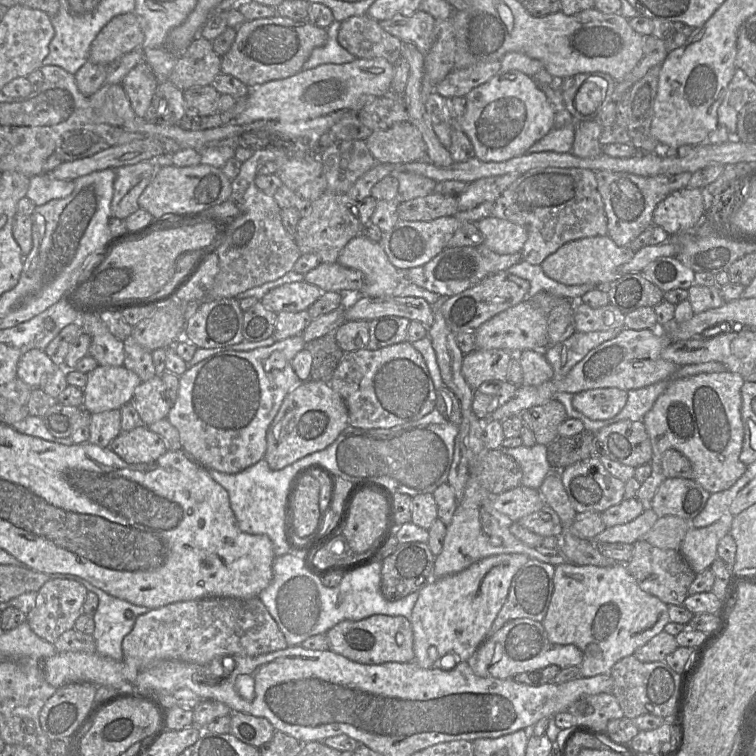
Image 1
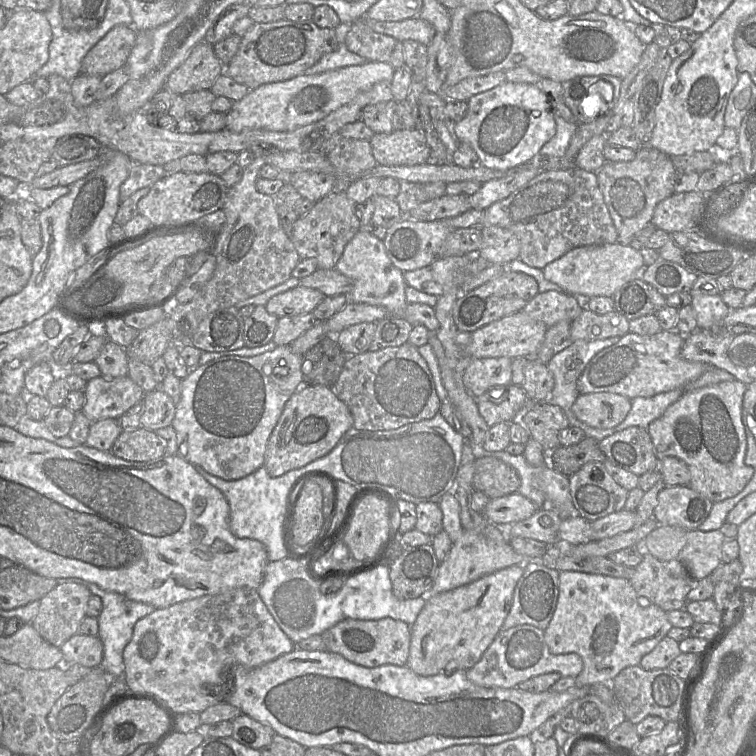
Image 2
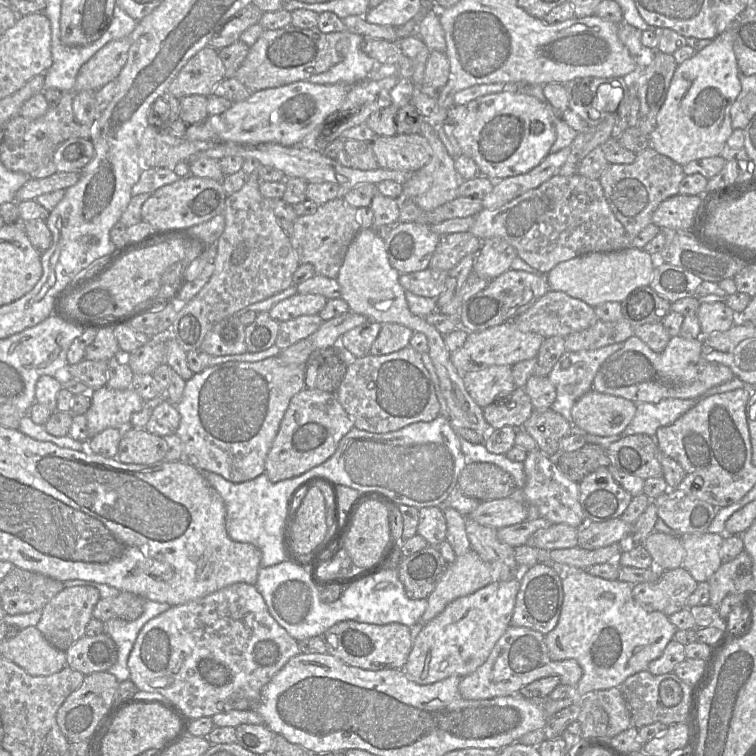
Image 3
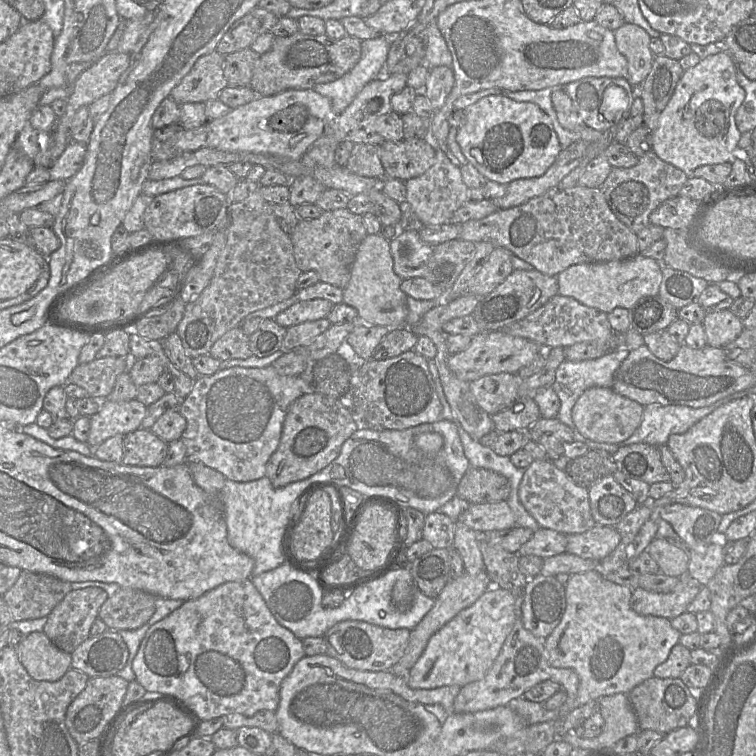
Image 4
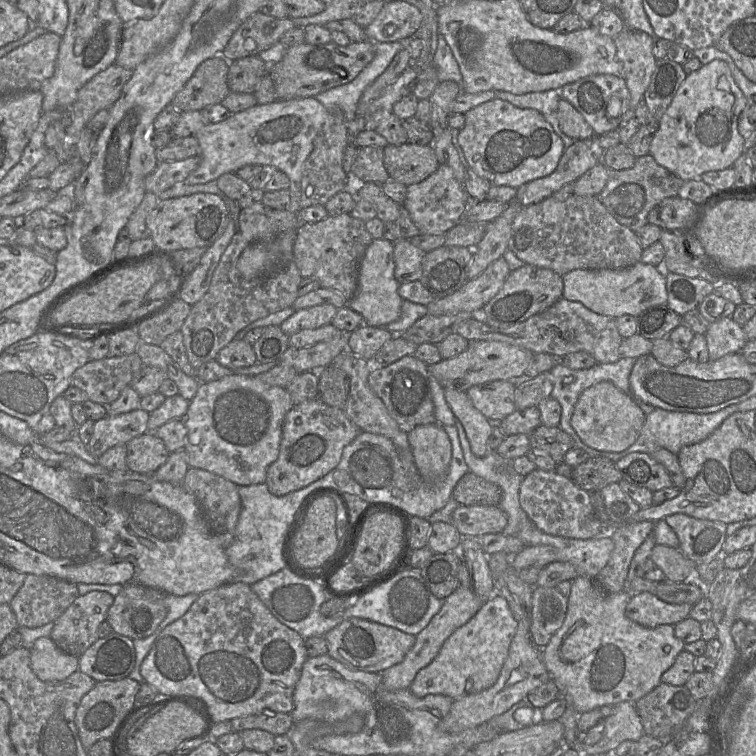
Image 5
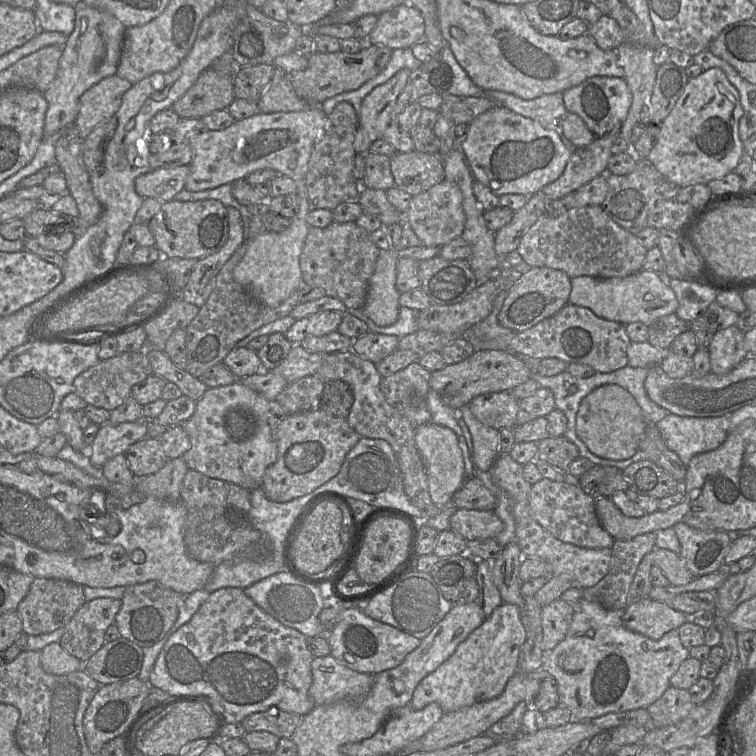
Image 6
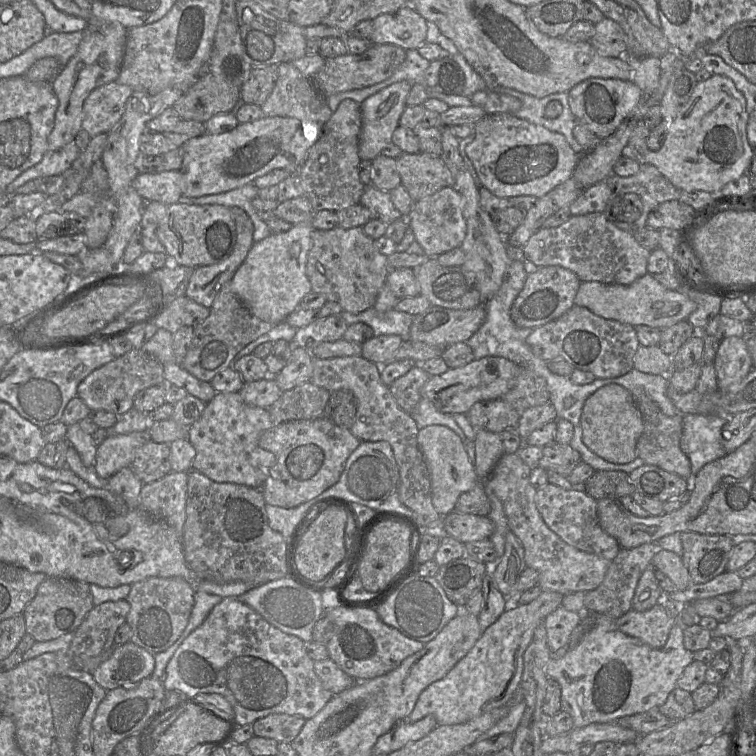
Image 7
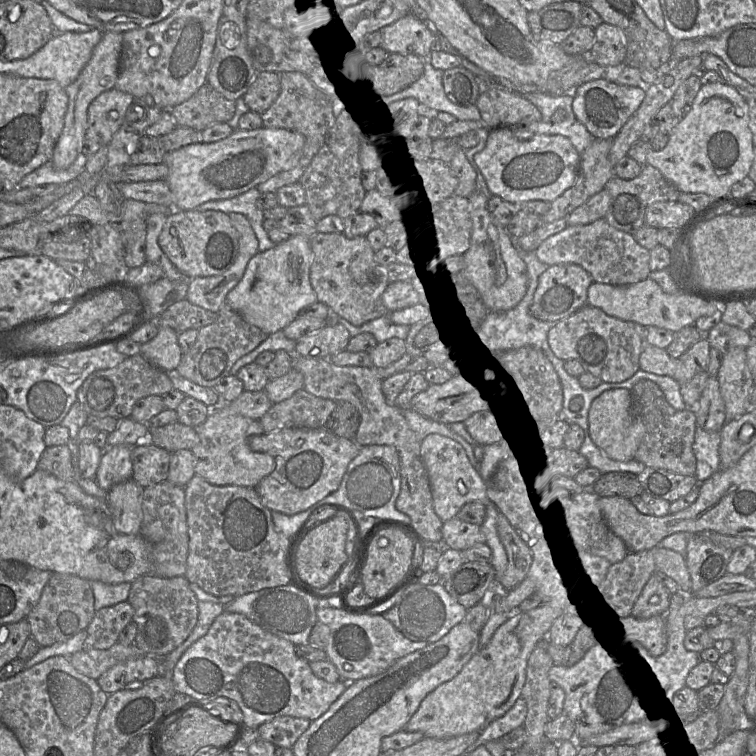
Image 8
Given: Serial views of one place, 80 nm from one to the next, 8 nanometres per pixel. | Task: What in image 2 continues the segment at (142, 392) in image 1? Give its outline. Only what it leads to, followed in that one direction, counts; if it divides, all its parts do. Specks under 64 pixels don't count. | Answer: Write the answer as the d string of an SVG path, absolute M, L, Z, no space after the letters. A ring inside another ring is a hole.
M161 387L145 393L140 426L151 431L172 425L176 406Z

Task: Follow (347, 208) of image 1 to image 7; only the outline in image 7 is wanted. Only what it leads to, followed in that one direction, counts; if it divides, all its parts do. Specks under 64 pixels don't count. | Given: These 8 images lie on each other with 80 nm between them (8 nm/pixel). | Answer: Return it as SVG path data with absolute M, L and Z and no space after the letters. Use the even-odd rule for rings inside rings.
M337 226L329 230L312 230L306 263L312 291L325 295L327 301L340 304L343 312L360 313L372 308L389 273L388 256L378 250L363 228Z

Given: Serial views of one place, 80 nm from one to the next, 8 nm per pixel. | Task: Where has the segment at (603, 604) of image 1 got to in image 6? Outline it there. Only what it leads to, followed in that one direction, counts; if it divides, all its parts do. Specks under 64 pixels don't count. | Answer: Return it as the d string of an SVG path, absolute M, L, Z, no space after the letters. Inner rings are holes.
M582 598L576 605L573 605L573 607L575 611L567 635L554 649L544 651L544 660L542 664L542 670L557 681L559 703L570 710L574 718L573 720L592 720L593 718L610 712L647 708L650 704L659 699L667 688L671 686L670 678L676 673L680 664L686 658L690 657L689 649L684 647L681 643L678 629L670 630L659 640L653 640L627 629L622 622L623 611L610 610L596 602L588 601L584 598Z

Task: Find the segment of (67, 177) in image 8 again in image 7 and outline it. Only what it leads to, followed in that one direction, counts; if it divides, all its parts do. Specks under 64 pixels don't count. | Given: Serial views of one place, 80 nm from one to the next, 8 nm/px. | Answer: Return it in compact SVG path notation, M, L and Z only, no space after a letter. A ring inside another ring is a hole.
M74 142L69 143L58 151L47 151L43 159L35 166L27 169L11 182L5 193L12 194L18 187L34 179L42 179L49 176L63 175L73 162L79 157L81 151Z

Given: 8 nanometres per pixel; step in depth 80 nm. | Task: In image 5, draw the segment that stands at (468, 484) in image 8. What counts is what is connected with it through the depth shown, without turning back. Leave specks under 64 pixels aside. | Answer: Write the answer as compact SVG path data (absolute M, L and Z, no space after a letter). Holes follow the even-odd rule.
M439 424L417 426L408 433L414 463L425 481L443 480L452 458L448 434Z

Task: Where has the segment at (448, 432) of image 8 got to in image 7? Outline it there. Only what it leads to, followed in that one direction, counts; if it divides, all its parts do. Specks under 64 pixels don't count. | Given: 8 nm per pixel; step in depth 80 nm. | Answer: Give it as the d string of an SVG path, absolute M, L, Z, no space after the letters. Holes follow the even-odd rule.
M422 398L417 407L410 414L419 429L430 425L442 425L452 429L461 439L470 462L475 466L474 442L470 441L461 427L452 417L452 414L439 411L427 398Z

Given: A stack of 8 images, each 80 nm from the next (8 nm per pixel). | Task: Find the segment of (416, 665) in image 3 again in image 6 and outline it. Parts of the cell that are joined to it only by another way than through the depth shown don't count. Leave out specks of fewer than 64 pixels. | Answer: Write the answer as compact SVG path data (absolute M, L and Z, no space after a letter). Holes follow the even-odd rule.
M502 603L445 662L419 682L410 706L420 710L430 703L437 703L444 713L448 713L500 696L509 679L519 671L520 652L525 640L526 630L520 608Z

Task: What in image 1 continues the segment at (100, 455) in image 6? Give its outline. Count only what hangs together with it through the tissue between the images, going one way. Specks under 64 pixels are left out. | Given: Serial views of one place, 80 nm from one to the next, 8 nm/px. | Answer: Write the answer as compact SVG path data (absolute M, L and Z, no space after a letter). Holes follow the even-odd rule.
M98 365L87 375L82 408L90 414L121 409L132 401L134 390L142 382L124 366Z

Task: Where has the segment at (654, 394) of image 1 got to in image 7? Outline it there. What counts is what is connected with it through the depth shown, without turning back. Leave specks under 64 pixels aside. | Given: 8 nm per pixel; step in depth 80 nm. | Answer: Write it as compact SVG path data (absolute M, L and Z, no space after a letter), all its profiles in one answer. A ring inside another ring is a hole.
M684 414L680 448L691 463L688 477L688 491L694 488L694 478L699 470L709 462L723 457L722 427L727 417L718 415Z

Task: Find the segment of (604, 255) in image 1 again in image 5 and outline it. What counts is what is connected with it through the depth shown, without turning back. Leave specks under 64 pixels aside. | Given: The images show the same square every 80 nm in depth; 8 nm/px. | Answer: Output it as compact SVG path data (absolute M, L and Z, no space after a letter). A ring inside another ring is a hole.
M639 261L622 269L575 269L562 276L563 298L583 304L591 311L617 318L628 314L637 317L643 311L658 305L665 305L668 301L666 280L657 268L650 264Z

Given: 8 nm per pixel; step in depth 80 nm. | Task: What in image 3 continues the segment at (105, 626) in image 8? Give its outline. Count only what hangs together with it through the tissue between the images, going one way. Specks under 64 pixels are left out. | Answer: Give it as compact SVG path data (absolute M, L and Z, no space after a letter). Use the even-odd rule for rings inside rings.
M92 586L65 587L42 608L36 628L51 645L65 652L85 636L86 625L92 619L93 608L100 598L99 591Z

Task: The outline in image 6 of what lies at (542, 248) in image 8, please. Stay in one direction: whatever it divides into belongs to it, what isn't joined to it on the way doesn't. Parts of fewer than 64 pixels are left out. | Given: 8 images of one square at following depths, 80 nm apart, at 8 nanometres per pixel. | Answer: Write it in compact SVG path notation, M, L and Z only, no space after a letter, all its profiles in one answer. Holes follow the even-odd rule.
M596 205L575 207L557 217L543 214L522 236L516 251L531 267L561 270L570 278L622 278L643 269L648 250Z

